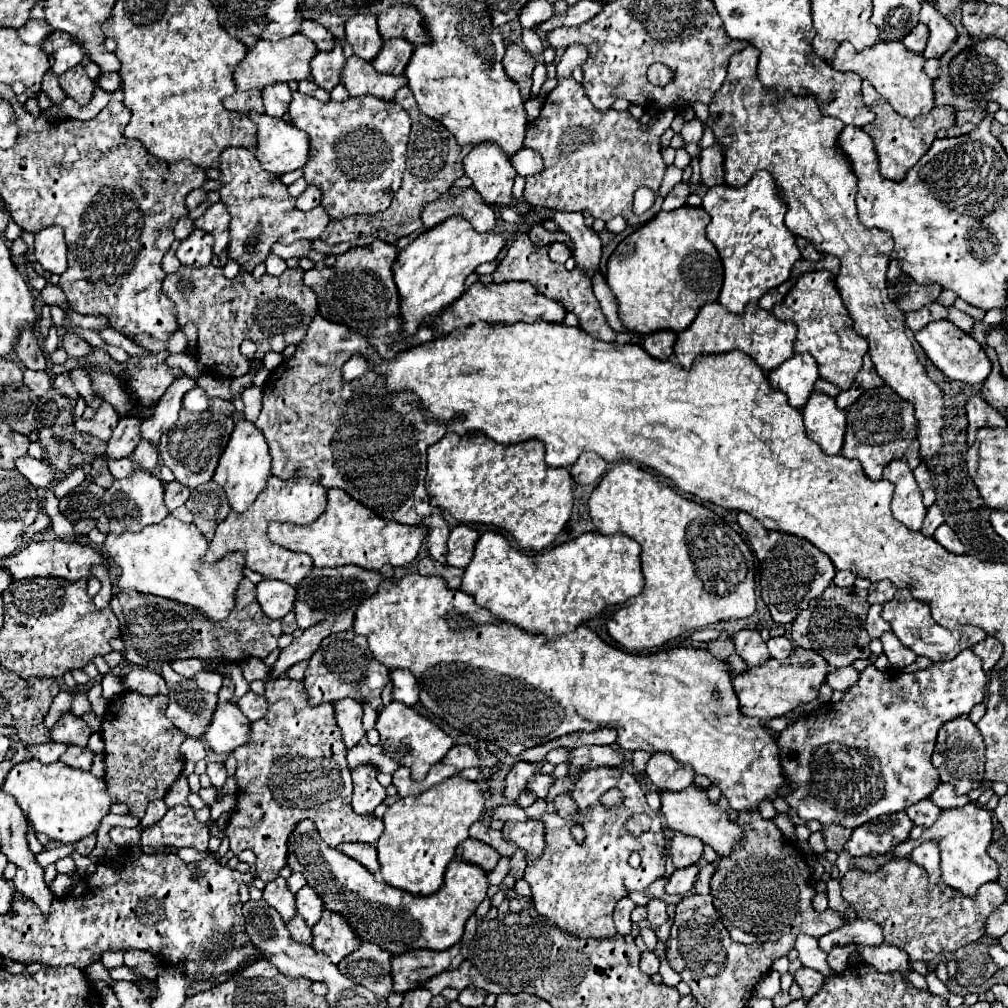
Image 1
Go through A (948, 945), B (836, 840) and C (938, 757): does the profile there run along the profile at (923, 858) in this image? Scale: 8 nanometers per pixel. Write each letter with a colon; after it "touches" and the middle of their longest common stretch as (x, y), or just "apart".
A: touches (924, 869)
B: apart
C: apart

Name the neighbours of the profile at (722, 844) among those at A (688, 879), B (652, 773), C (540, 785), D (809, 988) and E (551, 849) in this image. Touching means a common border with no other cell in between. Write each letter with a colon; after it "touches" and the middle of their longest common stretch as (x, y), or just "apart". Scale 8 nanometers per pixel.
A: apart
B: touches (675, 790)
C: apart
D: apart
E: touches (662, 819)

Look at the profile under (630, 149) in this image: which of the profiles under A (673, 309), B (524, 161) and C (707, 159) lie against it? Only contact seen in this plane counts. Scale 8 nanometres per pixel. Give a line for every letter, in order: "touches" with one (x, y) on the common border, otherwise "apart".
A: touches (649, 219)
B: touches (541, 158)
C: apart

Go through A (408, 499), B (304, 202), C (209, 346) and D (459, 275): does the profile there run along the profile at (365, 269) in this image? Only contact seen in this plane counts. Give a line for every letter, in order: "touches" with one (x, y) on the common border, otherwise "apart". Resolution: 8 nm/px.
A: touches (341, 324)
B: apart
C: touches (312, 291)
D: touches (396, 284)

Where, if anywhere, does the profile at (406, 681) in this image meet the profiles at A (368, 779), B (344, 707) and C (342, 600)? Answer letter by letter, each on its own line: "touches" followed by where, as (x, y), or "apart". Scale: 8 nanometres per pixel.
A: apart
B: apart
C: apart

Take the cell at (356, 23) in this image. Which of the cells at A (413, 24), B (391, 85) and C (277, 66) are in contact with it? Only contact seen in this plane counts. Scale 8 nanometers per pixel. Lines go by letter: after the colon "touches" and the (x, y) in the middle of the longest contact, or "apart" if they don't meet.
A: touches (378, 30)
B: touches (361, 57)
C: apart

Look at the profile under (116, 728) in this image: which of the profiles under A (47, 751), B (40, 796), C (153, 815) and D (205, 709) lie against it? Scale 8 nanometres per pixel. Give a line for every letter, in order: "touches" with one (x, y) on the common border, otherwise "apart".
A: apart
B: touches (107, 791)
C: touches (149, 803)
D: touches (170, 720)

